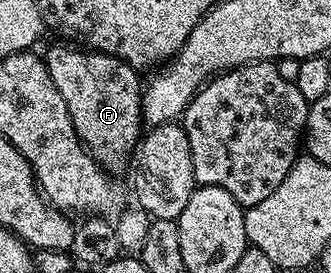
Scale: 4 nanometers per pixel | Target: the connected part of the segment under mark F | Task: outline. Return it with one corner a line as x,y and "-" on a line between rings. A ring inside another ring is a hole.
66,43
56,44
60,45
45,51
44,58
54,85
66,100
75,133
104,169
119,173
130,163
142,137
143,98
139,72
132,65
106,53

